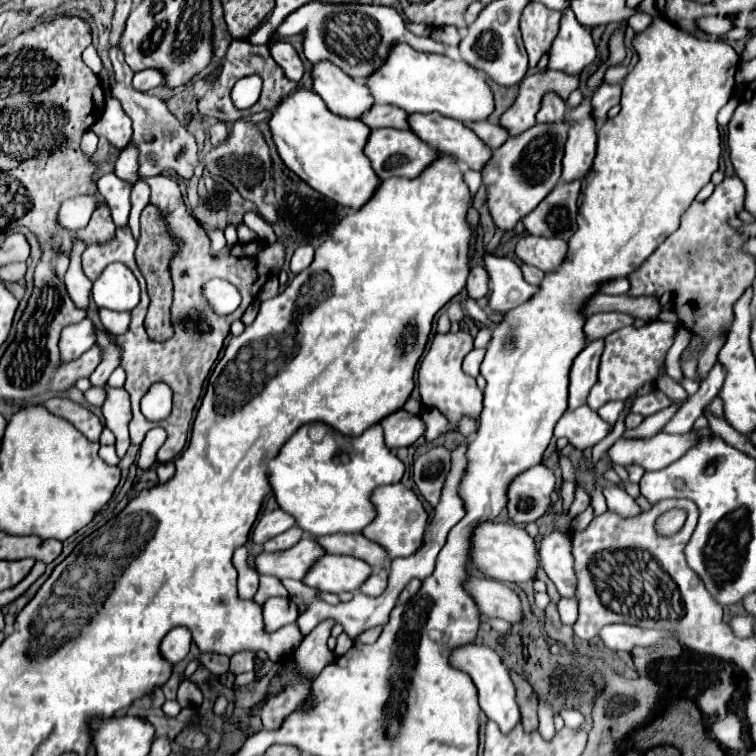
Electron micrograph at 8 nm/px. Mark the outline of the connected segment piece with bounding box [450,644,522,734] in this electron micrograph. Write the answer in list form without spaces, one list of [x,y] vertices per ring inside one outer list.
[[[468,644],[468,646],[462,646],[462,648],[456,648],[452,652],[452,658],[450,662],[464,670],[472,682],[476,684],[478,688],[478,700],[480,700],[480,708],[482,712],[488,716],[488,720],[496,722],[500,726],[500,730],[504,734],[512,732],[512,728],[516,724],[522,722],[522,714],[520,714],[520,706],[516,702],[516,686],[512,682],[512,676],[510,676],[510,670],[508,666],[502,662],[500,654],[488,646],[478,646],[478,644]]]

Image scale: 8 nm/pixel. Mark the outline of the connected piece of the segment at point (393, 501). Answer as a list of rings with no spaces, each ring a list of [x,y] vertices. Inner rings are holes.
[[[390,484],[390,486],[376,488],[372,494],[372,502],[376,506],[378,516],[374,518],[372,524],[368,524],[364,528],[362,534],[368,536],[370,540],[378,542],[382,548],[386,548],[386,552],[392,558],[412,556],[412,552],[416,552],[420,548],[426,526],[428,526],[428,512],[424,508],[424,502],[414,494],[414,490],[406,488],[404,484]]]

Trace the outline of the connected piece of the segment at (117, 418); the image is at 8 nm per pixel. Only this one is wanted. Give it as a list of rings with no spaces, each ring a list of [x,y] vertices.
[[[106,388],[108,396],[102,404],[102,414],[106,420],[106,426],[114,432],[116,438],[116,453],[120,458],[126,456],[130,446],[128,425],[132,412],[130,412],[130,398],[126,390],[121,388]]]

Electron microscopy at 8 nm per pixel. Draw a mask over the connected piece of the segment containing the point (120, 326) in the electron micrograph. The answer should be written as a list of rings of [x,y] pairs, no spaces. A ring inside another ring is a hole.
[[[102,308],[100,310],[100,320],[102,320],[102,326],[108,332],[122,336],[128,330],[128,324],[130,324],[130,312],[112,312],[112,310]]]

